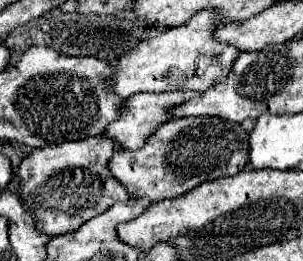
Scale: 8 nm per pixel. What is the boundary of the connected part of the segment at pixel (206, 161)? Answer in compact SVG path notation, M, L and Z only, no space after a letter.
M217 116L175 118L161 124L143 148L117 152L109 168L113 176L127 188L133 198L151 198L153 202L177 198L199 184L241 172L249 152L249 134L241 124L221 120Z

